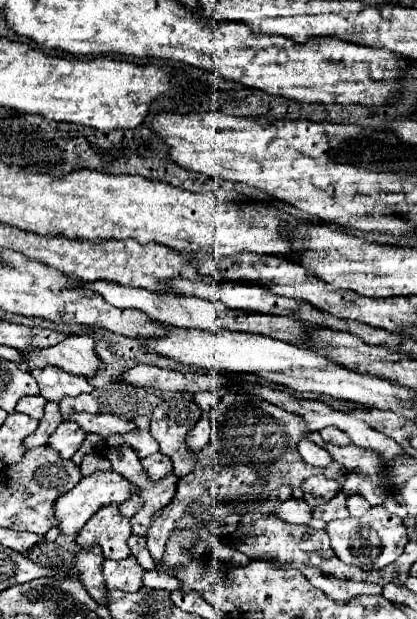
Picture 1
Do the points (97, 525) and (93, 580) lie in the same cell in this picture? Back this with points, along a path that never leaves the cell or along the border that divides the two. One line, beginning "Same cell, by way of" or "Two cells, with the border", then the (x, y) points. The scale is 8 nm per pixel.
Two cells, with the border (77, 549), (88, 551), (91, 550), (95, 545), (98, 545), (101, 546), (105, 558)

